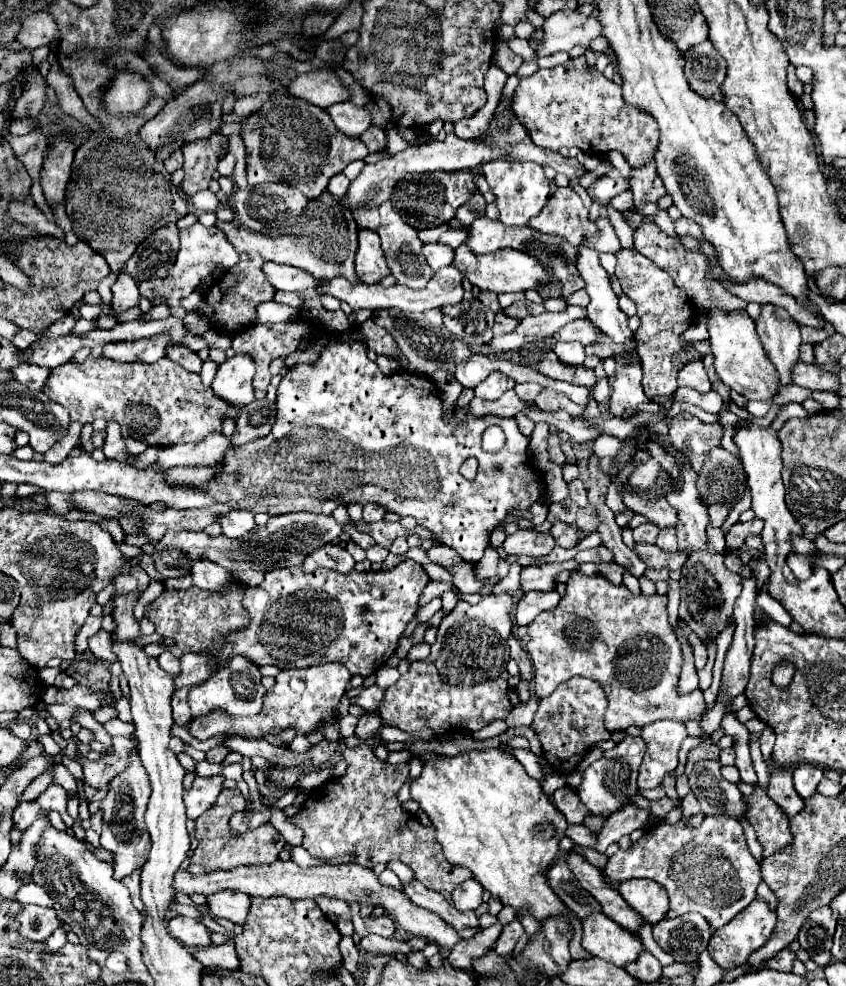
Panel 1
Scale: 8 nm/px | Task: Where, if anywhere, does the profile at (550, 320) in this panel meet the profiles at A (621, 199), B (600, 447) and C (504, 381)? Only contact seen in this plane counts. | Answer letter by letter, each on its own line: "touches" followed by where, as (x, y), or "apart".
A: apart
B: apart
C: apart

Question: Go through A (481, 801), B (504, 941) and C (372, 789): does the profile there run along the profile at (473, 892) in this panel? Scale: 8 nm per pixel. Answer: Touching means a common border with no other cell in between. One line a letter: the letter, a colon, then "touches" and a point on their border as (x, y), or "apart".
A: touches (479, 882)
B: apart
C: touches (460, 883)

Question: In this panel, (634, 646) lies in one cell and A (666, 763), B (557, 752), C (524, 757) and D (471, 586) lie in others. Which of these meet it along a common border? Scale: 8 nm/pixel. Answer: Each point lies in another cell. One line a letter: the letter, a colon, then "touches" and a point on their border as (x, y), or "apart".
A: touches (664, 719)
B: touches (593, 680)
C: apart
D: apart

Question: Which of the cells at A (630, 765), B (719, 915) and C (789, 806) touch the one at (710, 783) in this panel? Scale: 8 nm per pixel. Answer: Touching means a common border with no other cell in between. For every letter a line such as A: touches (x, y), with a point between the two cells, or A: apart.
A: apart
B: touches (723, 816)
C: apart

